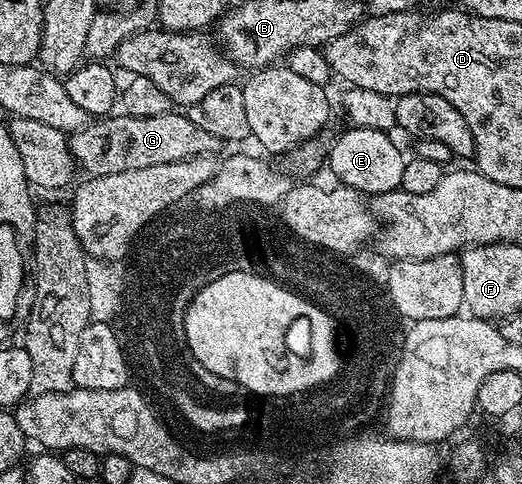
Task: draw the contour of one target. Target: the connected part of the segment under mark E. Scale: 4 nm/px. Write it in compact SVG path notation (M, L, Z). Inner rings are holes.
M346 129L330 149L328 147L328 165L330 161L330 171L338 178L337 182L343 187L362 192L366 197L399 190L402 186L406 159L401 149L390 138L387 132L376 129Z

